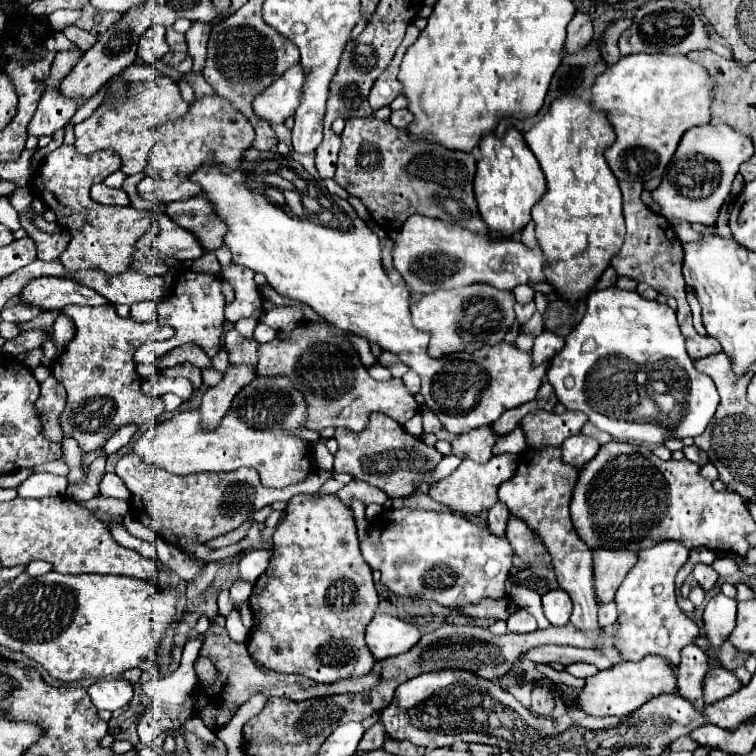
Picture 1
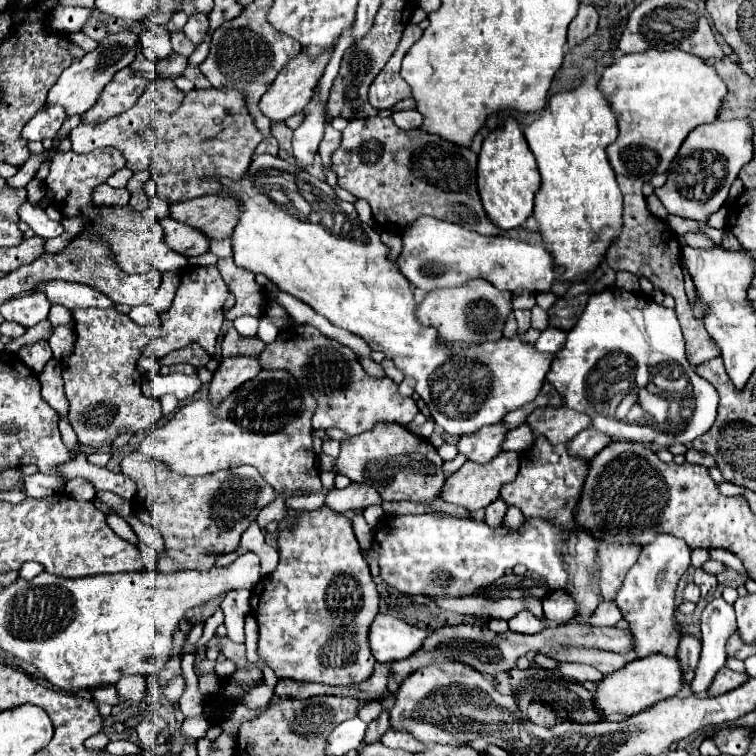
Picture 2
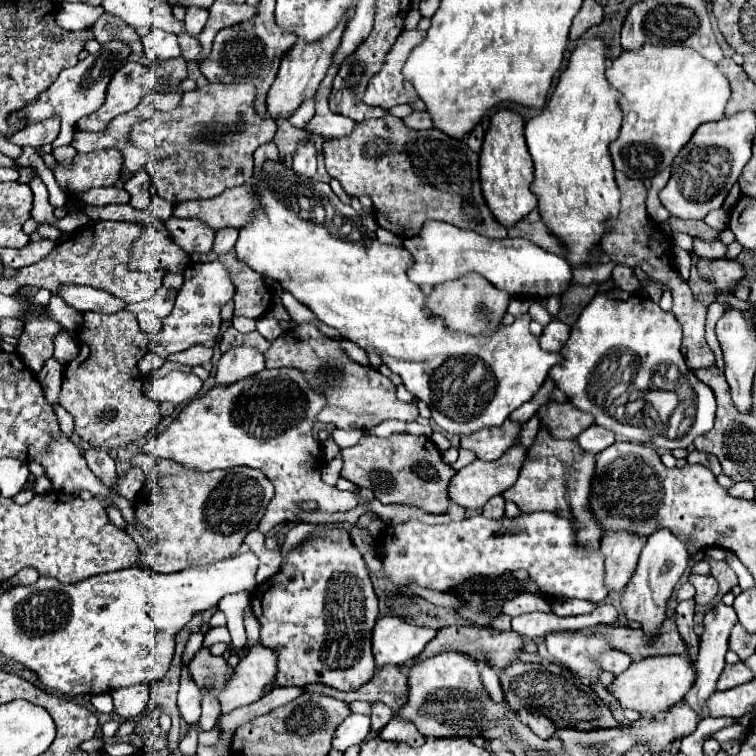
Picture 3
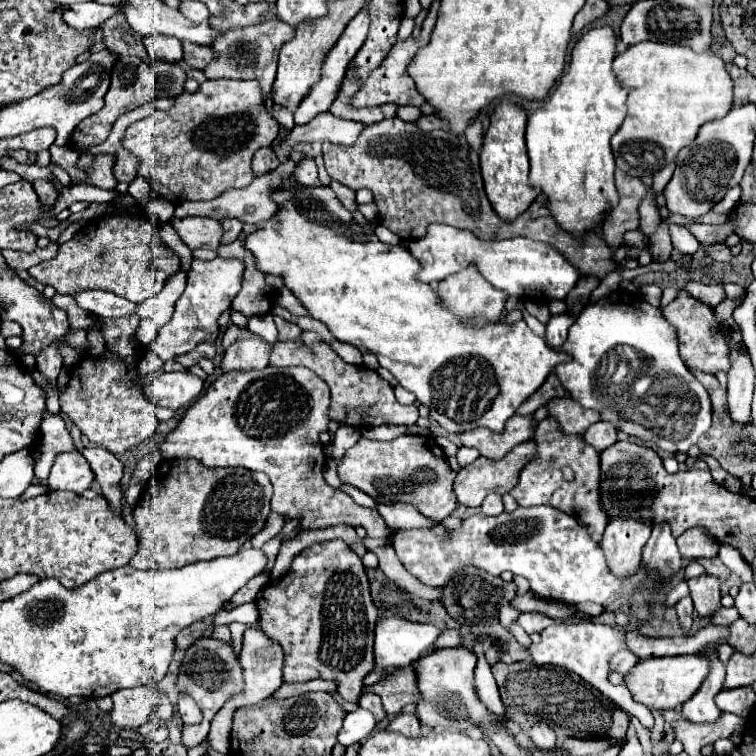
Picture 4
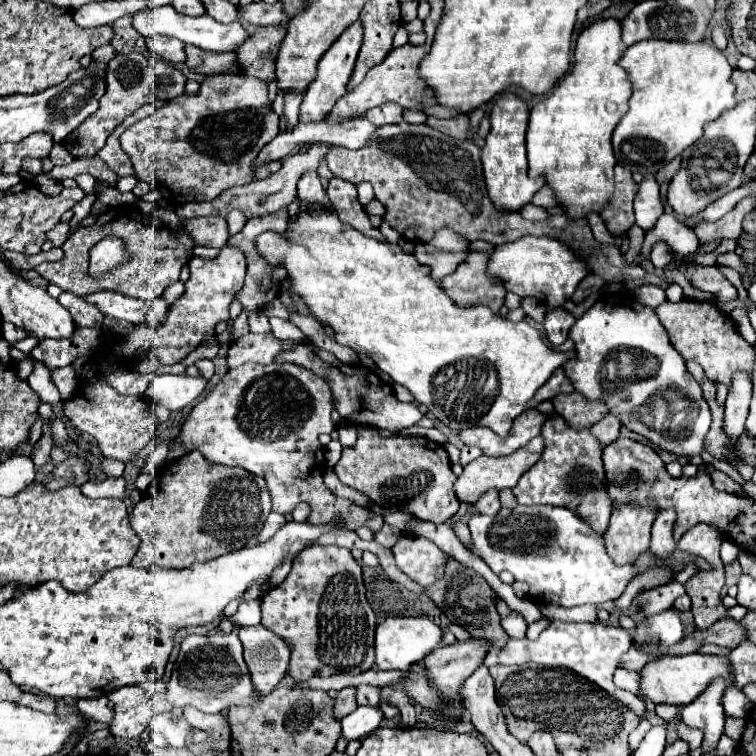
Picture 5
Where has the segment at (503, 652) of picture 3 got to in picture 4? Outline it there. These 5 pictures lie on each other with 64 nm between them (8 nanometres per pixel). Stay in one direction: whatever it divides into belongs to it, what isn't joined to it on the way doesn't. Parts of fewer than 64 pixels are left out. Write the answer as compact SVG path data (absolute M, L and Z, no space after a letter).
M444 630L440 636L438 636L438 640L436 640L436 644L434 644L434 648L448 648L448 646L462 646L462 642L464 642L464 638L462 638L462 634L458 632L458 630Z

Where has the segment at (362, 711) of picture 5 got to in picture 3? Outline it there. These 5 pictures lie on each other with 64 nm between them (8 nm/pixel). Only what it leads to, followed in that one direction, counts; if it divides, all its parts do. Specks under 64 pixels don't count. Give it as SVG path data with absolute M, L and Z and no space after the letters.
M350 714L334 732L332 748L346 752L354 744L362 744L370 732L370 718L362 714Z

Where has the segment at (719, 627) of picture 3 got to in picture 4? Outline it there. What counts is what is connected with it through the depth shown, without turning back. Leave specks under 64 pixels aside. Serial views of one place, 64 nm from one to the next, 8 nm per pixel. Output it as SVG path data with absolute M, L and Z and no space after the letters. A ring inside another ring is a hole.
M732 606L732 608L720 608L720 612L716 612L716 616L710 618L712 624L716 626L730 626L732 622L736 622L740 618L738 610ZM716 640L716 644L706 644L706 648L698 652L700 656L712 660L712 668L704 678L704 684L696 690L696 696L682 704L682 714L690 722L714 722L720 716L720 710L714 704L714 696L722 690L726 674L726 668L718 658L718 648L722 644L724 640Z

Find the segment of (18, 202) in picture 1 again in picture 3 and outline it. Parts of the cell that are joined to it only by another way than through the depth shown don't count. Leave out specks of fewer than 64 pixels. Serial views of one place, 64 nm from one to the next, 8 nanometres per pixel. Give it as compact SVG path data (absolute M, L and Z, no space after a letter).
M38 224L38 234L48 240L56 240L62 236L62 230L58 230L54 224Z

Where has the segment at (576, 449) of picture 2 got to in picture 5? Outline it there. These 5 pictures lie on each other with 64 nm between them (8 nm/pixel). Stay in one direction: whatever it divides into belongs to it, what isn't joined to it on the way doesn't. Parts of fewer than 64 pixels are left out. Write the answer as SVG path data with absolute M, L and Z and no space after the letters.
M606 414L600 422L592 424L590 426L590 434L602 444L602 446L608 446L612 444L616 438L618 438L618 432L620 432L620 420L616 416L610 416Z

